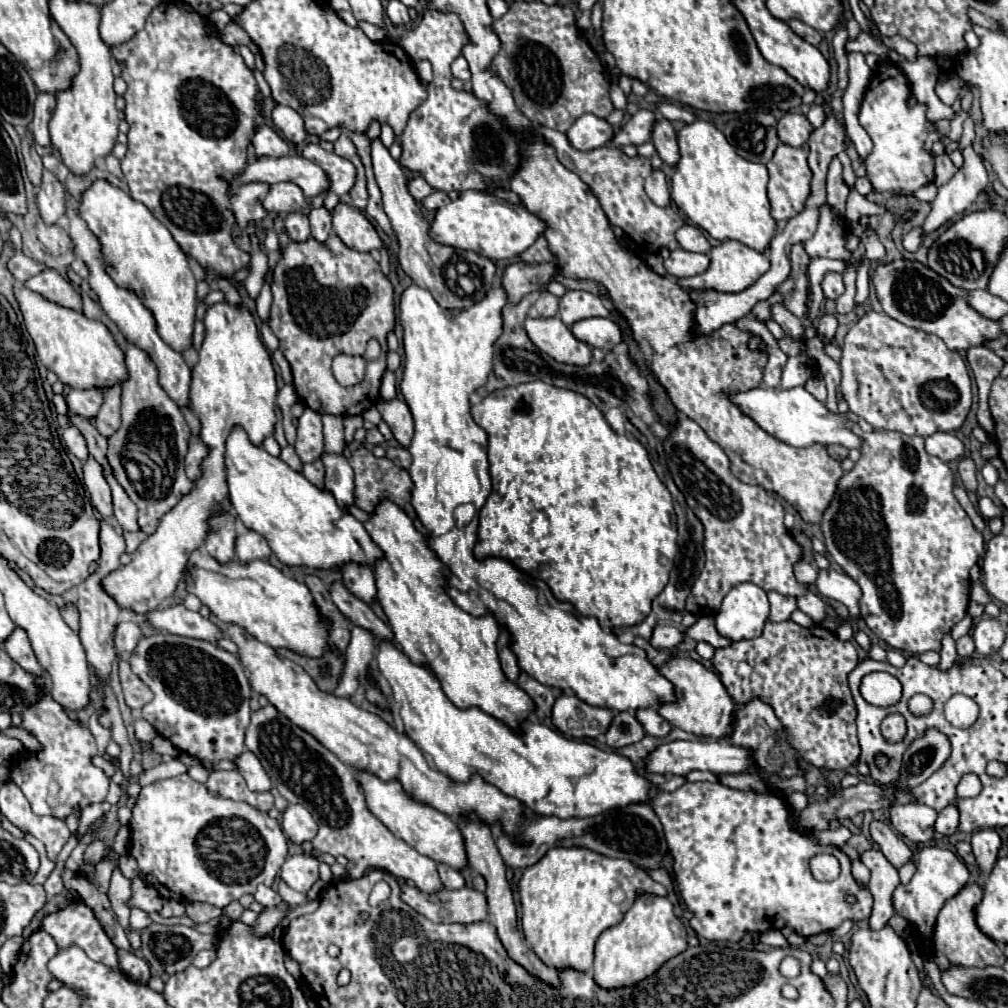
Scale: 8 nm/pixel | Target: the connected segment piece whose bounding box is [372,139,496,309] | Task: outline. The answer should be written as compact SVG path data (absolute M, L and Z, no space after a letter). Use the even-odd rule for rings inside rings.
M382 141L372 143L372 165L374 165L374 175L376 183L382 191L382 201L384 201L384 211L390 217L392 229L398 237L398 263L404 269L408 277L420 287L426 287L432 297L438 301L440 307L444 309L466 309L478 299L486 297L486 287L488 291L494 289L496 283L496 265L492 259L486 259L484 255L478 255L474 251L464 251L464 249L452 249L434 243L428 237L428 221L422 215L422 209L416 205L414 197L406 189L406 175L396 159L388 153L388 149L382 145Z

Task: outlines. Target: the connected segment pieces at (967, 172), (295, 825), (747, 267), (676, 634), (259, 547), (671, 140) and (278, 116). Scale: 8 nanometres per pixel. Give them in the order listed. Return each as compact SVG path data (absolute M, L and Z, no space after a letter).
M968 145L962 151L962 155L964 155L964 165L958 169L958 173L946 185L938 187L932 211L922 225L922 237L930 235L942 223L966 211L988 185L988 171L984 167L982 157L972 149L972 145Z
M294 803L288 805L288 809L282 815L282 829L296 845L300 845L304 841L312 841L312 837L318 831L318 823L310 815L310 811L306 811L306 807Z
M726 239L722 241L720 245L712 247L712 253L710 253L710 267L702 273L702 275L696 275L696 277L690 277L690 279L676 279L676 283L682 287L682 289L706 289L706 287L712 287L716 291L730 291L730 293L738 293L738 291L744 291L746 287L750 287L752 283L756 283L766 271L770 269L770 259L760 253L760 251L754 251L738 241L732 241L732 239Z
M654 627L652 637L650 637L650 645L656 649L670 649L676 647L682 641L682 631L676 627Z
M244 531L242 535L236 537L236 555L240 561L268 559L272 555L272 549L260 533Z
M658 117L658 123L654 123L654 131L652 131L652 143L664 163L668 163L670 167L674 167L678 163L680 155L678 155L676 131L668 119Z
M276 105L276 109L272 111L272 119L274 119L274 127L282 133L282 137L286 137L292 143L302 143L306 139L306 129L304 129L304 119L302 115L298 115L298 111L294 111L292 107L286 105Z

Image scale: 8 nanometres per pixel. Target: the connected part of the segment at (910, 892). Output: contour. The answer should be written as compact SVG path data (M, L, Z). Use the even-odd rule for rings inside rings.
M930 845L918 853L914 877L910 879L908 885L900 885L894 891L894 909L896 909L896 913L904 915L912 923L912 929L914 929L916 937L924 943L924 947L928 947L928 941L934 933L936 915L942 909L944 901L950 899L952 895L956 895L968 883L968 879L970 879L970 873L968 873L964 861L950 849Z

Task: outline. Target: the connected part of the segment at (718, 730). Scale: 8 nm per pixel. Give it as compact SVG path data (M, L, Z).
M672 657L666 663L658 665L658 673L674 685L674 693L678 695L674 703L662 703L662 707L658 707L658 713L670 725L690 731L698 737L710 739L728 737L728 733L732 731L732 713L736 705L714 671L706 669L702 663L688 657Z

